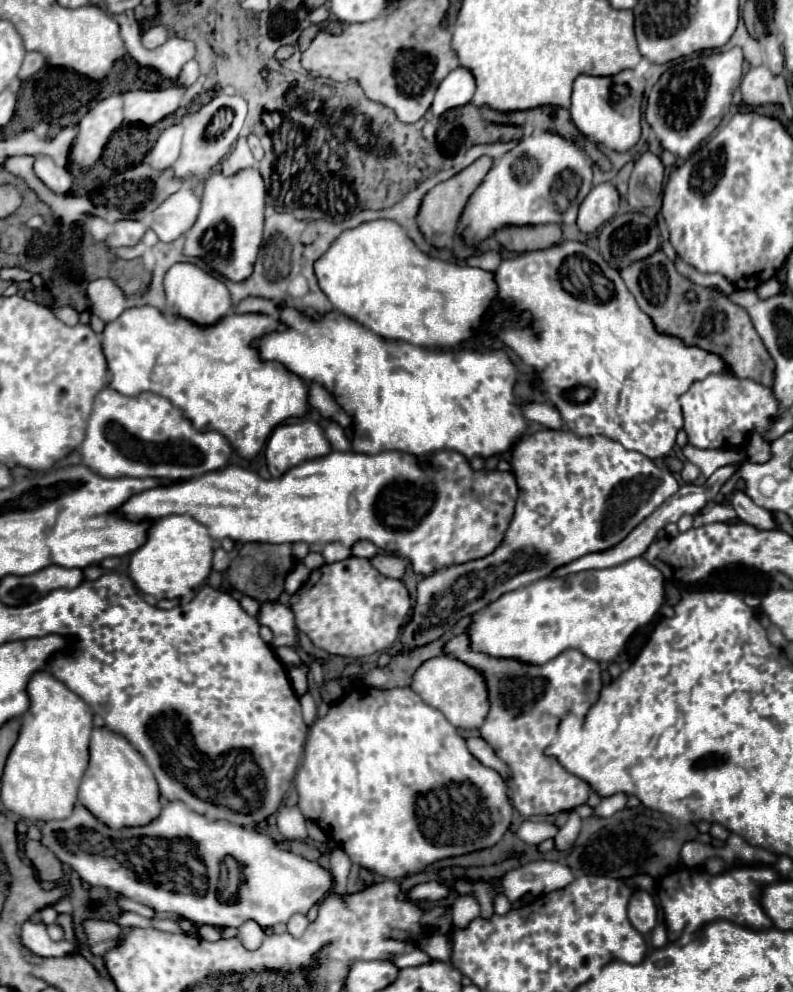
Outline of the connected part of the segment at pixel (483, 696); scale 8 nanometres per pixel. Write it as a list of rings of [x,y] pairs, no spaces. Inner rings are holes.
[[[438,656],[426,660],[412,676],[410,688],[432,708],[440,710],[448,722],[456,728],[464,730],[474,730],[480,728],[482,722],[486,720],[488,714],[488,692],[486,692],[486,682],[480,676],[478,670],[466,666],[464,662],[450,658],[450,656]]]

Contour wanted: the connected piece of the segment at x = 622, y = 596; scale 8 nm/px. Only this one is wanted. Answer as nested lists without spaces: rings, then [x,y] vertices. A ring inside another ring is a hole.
[[[632,558],[614,568],[586,570],[564,578],[542,578],[538,582],[532,582],[530,586],[512,590],[498,598],[498,602],[492,602],[490,606],[476,612],[468,632],[474,650],[500,658],[516,658],[528,664],[544,664],[562,654],[566,648],[576,648],[588,658],[598,662],[614,662],[618,654],[624,650],[628,638],[636,630],[650,624],[662,604],[664,604],[662,572],[648,564],[644,558]]]

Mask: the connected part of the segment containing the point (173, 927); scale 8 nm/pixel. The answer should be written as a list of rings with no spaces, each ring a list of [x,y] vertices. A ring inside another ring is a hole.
[[[152,919],[152,926],[156,929],[170,933],[184,933],[184,931],[178,926],[178,924],[170,919]]]

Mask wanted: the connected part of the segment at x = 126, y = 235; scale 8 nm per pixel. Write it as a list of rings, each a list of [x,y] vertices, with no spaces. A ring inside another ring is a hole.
[[[122,220],[114,224],[114,232],[108,236],[108,244],[112,248],[120,248],[120,246],[134,246],[144,232],[148,230],[148,226],[144,222],[134,222],[134,220]]]

